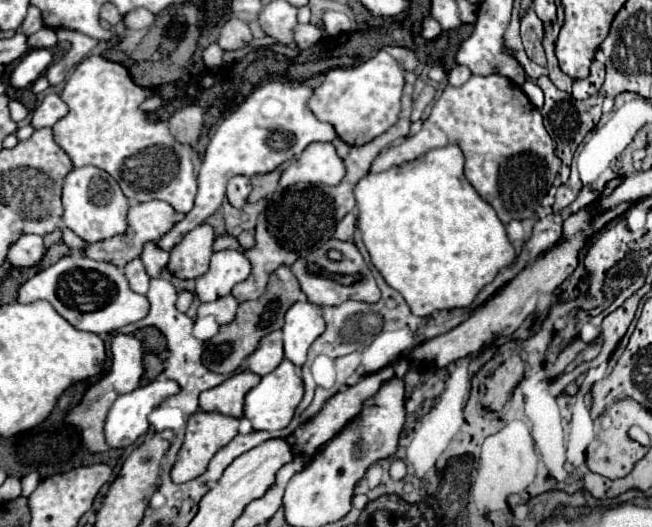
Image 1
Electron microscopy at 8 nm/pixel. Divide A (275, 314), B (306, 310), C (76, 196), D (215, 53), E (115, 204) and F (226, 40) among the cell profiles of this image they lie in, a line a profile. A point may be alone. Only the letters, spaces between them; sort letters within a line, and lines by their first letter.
A
B
C E
D
F

